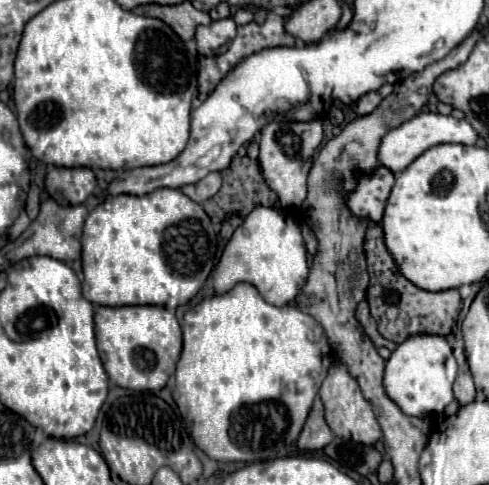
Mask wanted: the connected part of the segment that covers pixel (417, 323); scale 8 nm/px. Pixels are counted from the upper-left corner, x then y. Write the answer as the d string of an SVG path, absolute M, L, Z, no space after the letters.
M370 223L364 237L364 253L368 261L370 287L366 291L366 301L370 305L370 313L378 325L378 331L384 339L394 343L404 343L412 335L450 335L452 325L460 313L460 293L458 289L448 289L444 293L430 293L416 285L412 285L406 277L402 277L396 269L392 255L384 245L382 227L378 223Z

